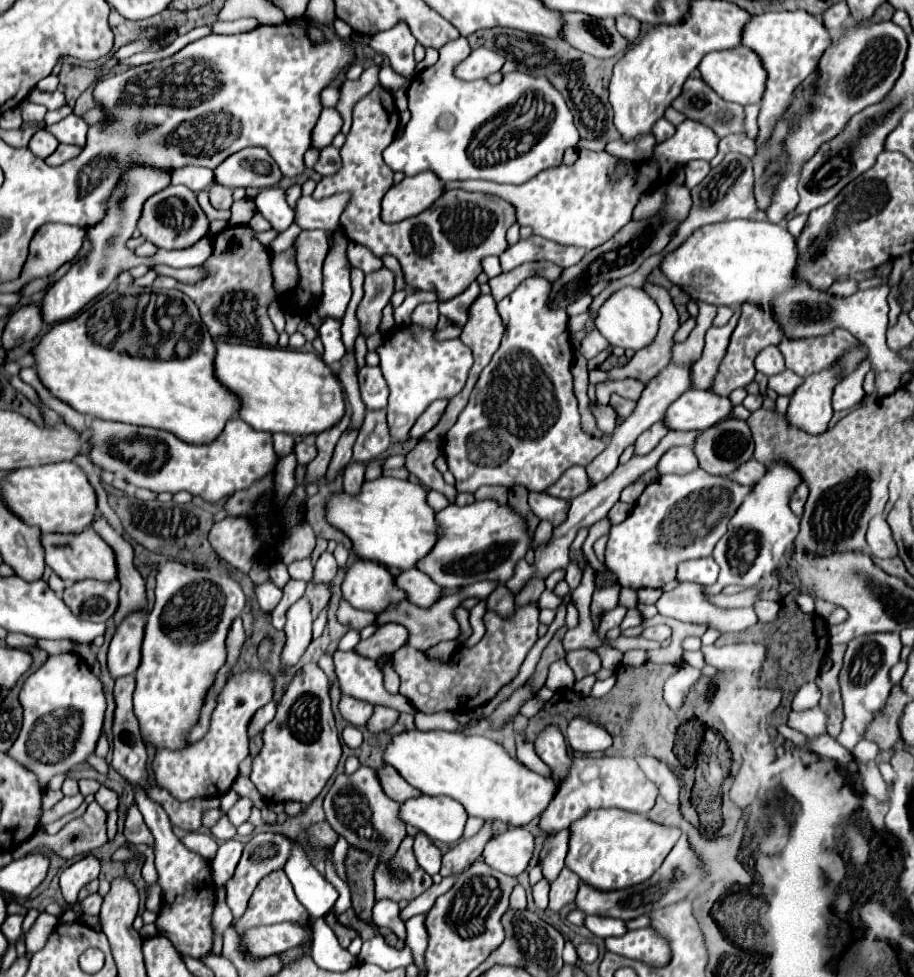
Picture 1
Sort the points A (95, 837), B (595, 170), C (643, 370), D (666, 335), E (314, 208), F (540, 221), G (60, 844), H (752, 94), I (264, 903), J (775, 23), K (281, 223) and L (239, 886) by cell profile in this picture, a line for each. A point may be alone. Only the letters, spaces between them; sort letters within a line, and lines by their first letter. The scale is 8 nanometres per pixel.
A G
B F
C D
E
H
I
J
K
L

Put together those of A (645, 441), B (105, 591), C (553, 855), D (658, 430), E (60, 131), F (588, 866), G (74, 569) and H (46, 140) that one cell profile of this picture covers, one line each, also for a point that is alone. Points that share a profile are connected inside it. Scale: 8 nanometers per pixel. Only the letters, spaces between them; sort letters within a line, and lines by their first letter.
A D
B
C
E
F
G
H

